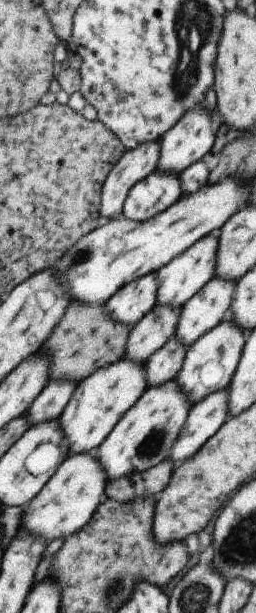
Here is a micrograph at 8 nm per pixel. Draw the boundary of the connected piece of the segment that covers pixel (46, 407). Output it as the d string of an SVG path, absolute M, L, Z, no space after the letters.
M68 379L48 380L44 389L38 393L25 410L24 415L29 421L29 425L41 421L56 420L68 403L74 387L76 387L76 383L72 383Z

